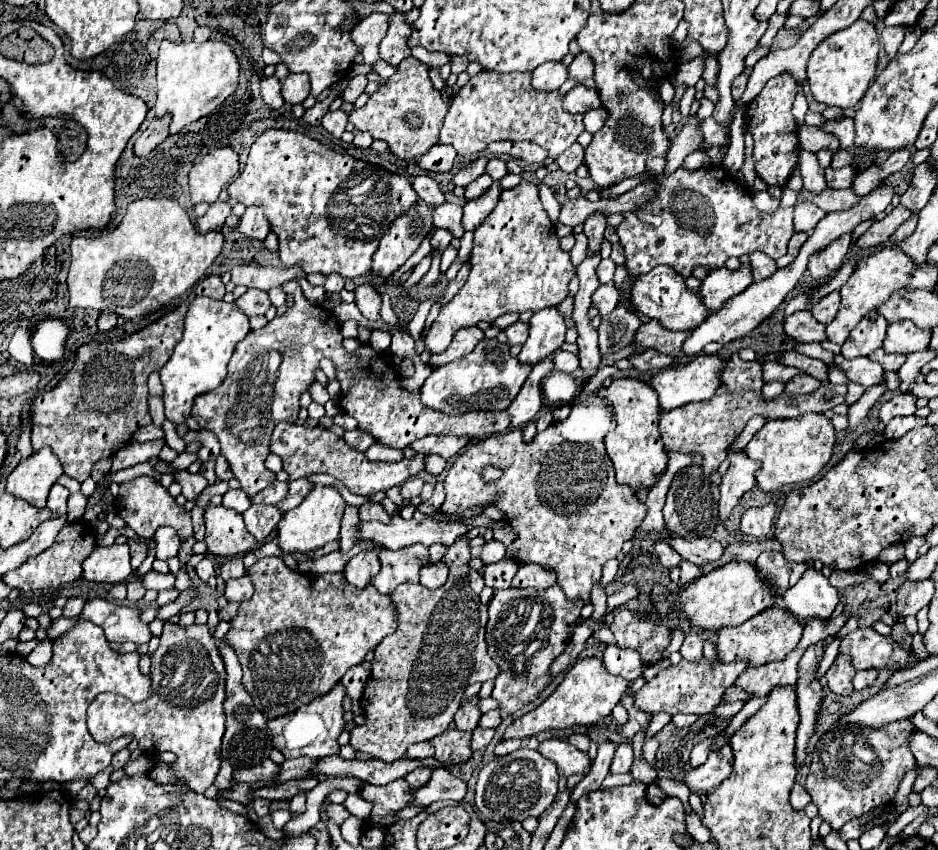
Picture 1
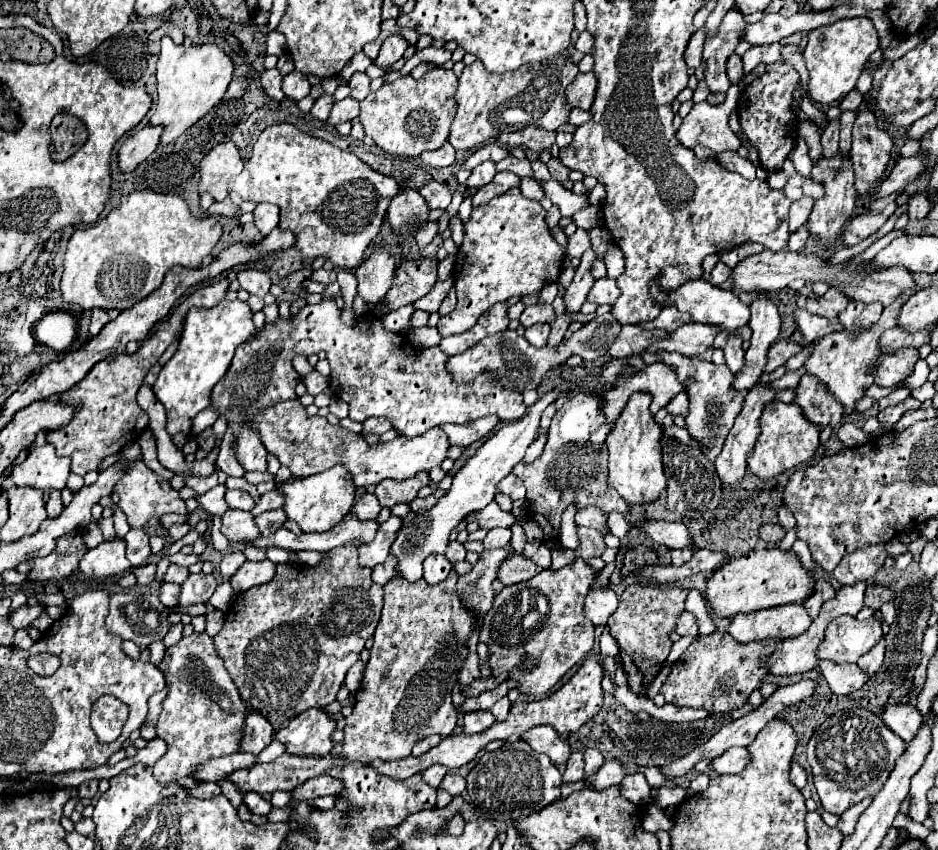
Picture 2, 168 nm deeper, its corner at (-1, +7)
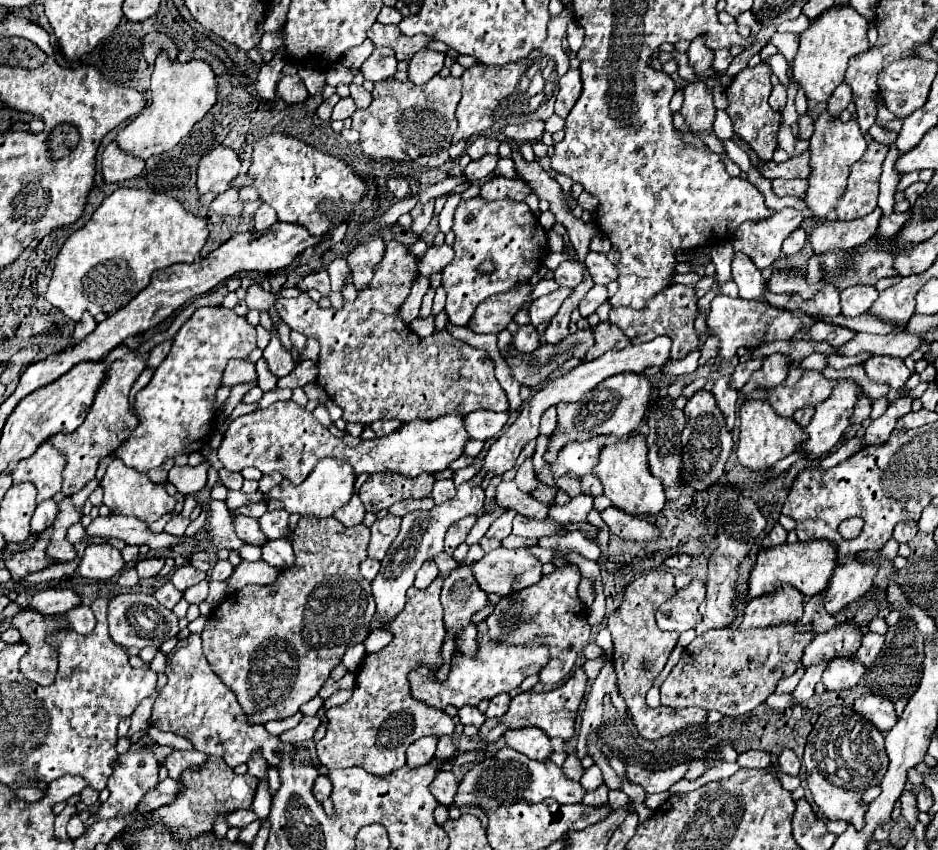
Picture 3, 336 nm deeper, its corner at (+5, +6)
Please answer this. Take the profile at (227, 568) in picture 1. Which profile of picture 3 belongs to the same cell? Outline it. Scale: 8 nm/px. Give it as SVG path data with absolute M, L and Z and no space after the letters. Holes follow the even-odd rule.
M217 560L217 564L211 570L211 580L227 580L233 574L233 564L229 560Z

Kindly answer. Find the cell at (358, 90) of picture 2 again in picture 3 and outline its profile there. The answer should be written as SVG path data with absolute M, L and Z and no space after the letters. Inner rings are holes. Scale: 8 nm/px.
M349 84L351 88L351 98L355 100L357 108L367 108L371 104L371 94L363 88L363 86L357 86L357 84Z

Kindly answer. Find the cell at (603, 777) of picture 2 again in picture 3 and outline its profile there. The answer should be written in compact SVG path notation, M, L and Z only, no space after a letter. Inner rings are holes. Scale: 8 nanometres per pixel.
M603 782L597 790L587 790L587 792L585 792L583 804L589 804L589 806L601 806L601 804L607 802L607 792L609 792L609 788L607 788L607 784Z

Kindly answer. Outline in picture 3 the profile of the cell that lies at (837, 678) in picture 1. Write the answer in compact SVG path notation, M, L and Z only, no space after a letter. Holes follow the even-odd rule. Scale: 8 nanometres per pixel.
M837 658L831 660L823 672L821 682L825 684L827 690L831 692L841 692L841 690L849 690L853 686L857 686L857 682L861 680L861 676L865 674L865 666L847 658Z

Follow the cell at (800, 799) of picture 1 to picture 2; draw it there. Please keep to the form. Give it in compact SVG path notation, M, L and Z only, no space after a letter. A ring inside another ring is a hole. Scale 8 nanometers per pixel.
M793 763L793 765L791 765L791 781L793 781L799 789L805 787L807 775L805 775L805 769L803 769L799 763Z

